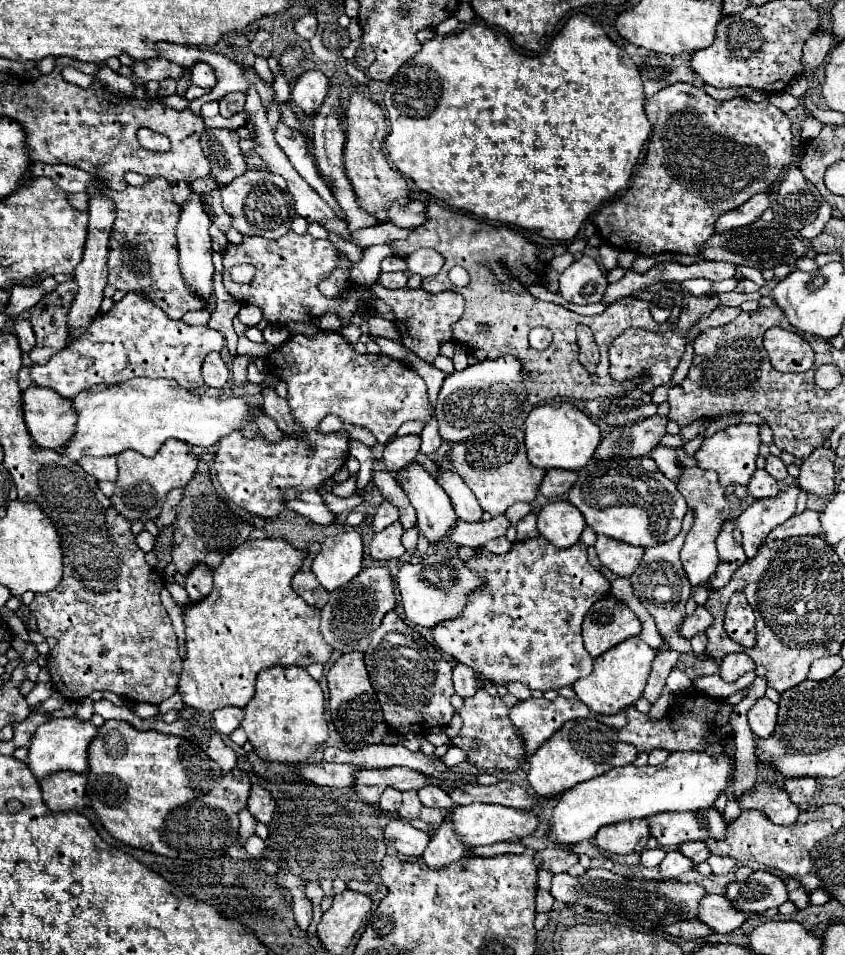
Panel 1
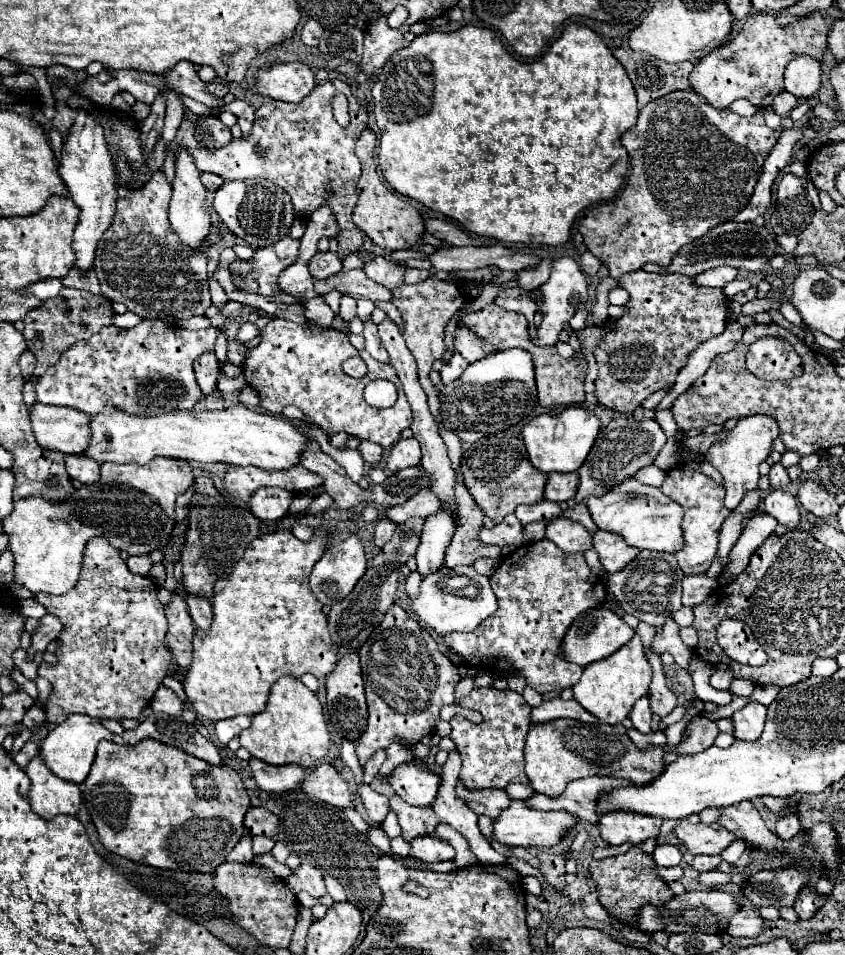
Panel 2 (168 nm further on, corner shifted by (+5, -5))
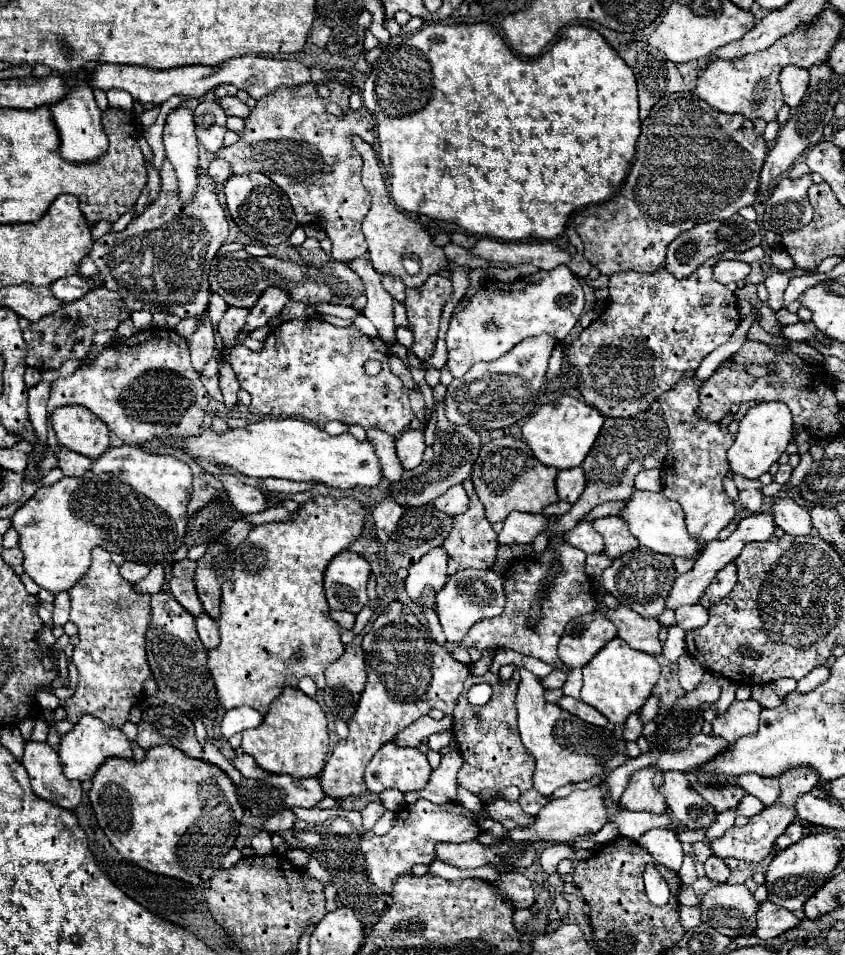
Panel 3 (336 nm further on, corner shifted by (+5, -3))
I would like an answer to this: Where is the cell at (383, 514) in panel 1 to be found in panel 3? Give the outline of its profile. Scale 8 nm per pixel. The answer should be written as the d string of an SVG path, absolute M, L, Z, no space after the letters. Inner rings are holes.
M462 485L448 489L444 495L440 495L436 499L436 507L440 507L440 511L444 511L448 515L464 513L468 509L468 505L470 505L470 497Z

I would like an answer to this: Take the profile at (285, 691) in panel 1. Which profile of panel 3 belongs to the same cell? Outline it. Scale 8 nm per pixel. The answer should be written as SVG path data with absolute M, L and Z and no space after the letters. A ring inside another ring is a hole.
M284 689L284 693L270 705L262 725L242 733L242 749L268 773L284 773L294 779L318 777L328 753L326 715L322 707L300 689Z

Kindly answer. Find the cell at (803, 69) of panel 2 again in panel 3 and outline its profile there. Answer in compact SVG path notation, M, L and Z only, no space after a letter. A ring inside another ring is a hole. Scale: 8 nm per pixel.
M794 65L784 67L780 73L780 87L782 87L784 103L788 107L796 107L808 89L808 71L796 69Z

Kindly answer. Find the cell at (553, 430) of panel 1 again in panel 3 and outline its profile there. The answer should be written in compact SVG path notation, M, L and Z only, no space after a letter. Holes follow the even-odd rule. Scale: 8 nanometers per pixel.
M562 395L560 399L542 405L522 427L522 435L530 449L534 451L536 459L540 459L548 467L556 469L568 469L582 465L584 457L588 455L590 447L594 445L600 429L602 429L604 417L584 401Z

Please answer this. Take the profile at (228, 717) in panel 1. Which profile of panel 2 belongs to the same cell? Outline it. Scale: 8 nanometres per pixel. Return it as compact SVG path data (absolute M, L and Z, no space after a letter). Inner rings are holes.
M232 717L232 719L222 719L214 725L216 729L216 737L222 745L228 745L228 741L232 737L236 737L242 729L246 729L250 725L250 717Z

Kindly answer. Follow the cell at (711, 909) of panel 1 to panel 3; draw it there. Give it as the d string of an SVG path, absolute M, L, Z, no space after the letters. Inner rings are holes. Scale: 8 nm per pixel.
M766 901L766 903L762 903L760 913L758 913L756 935L760 939L774 939L774 937L794 929L798 923L800 923L800 919L792 911Z

